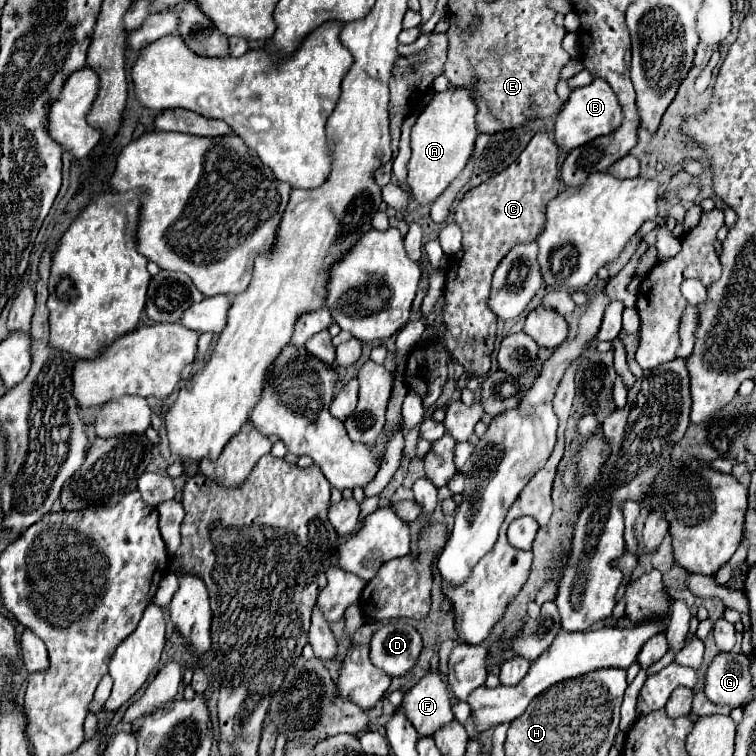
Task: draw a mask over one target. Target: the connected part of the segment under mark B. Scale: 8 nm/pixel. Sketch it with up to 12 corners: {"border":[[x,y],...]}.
{"border":[[597,78],[575,88],[555,120],[555,142],[571,152],[615,132],[623,110]]}

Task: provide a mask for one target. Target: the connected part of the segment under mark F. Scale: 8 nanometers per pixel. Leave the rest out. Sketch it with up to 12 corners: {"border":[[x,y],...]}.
{"border":[[439,662],[405,692],[421,736],[453,720]]}

